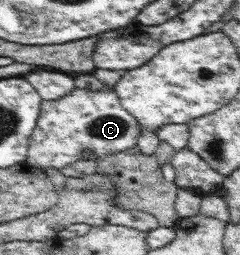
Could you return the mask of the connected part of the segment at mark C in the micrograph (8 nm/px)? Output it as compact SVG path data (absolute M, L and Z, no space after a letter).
M76 87L60 100L41 100L25 162L42 170L62 169L74 161L82 162L81 154L86 149L94 151L97 157L127 151L137 144L138 136L140 127L136 119L122 108L119 96L112 87L98 92Z

